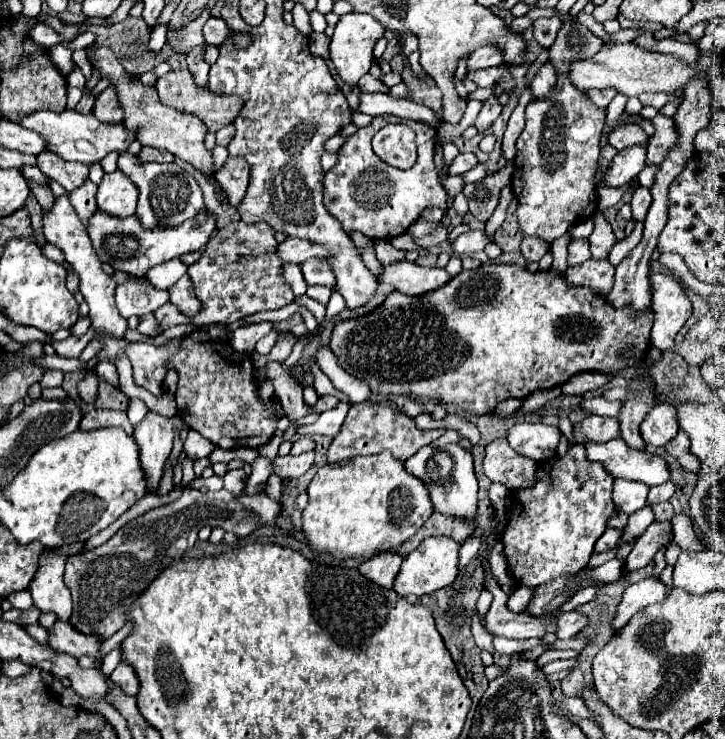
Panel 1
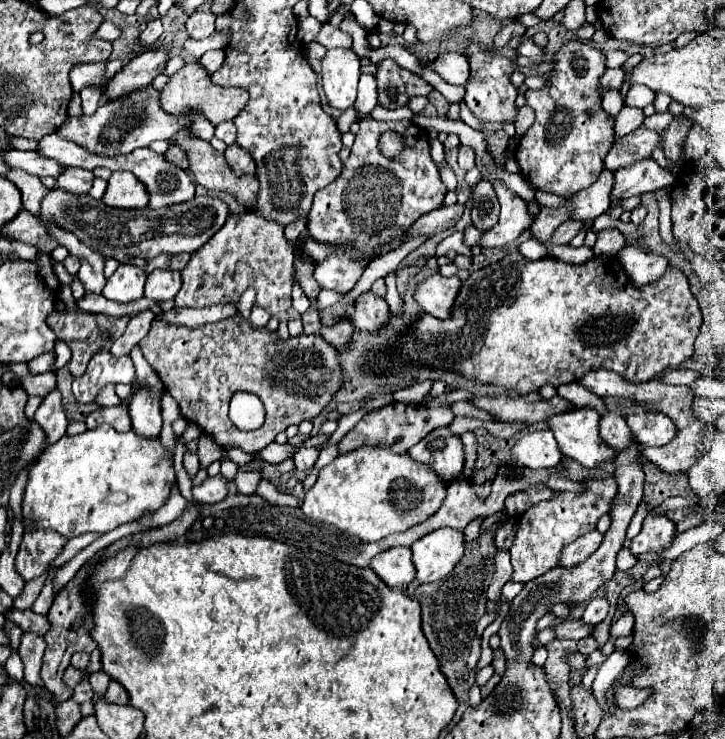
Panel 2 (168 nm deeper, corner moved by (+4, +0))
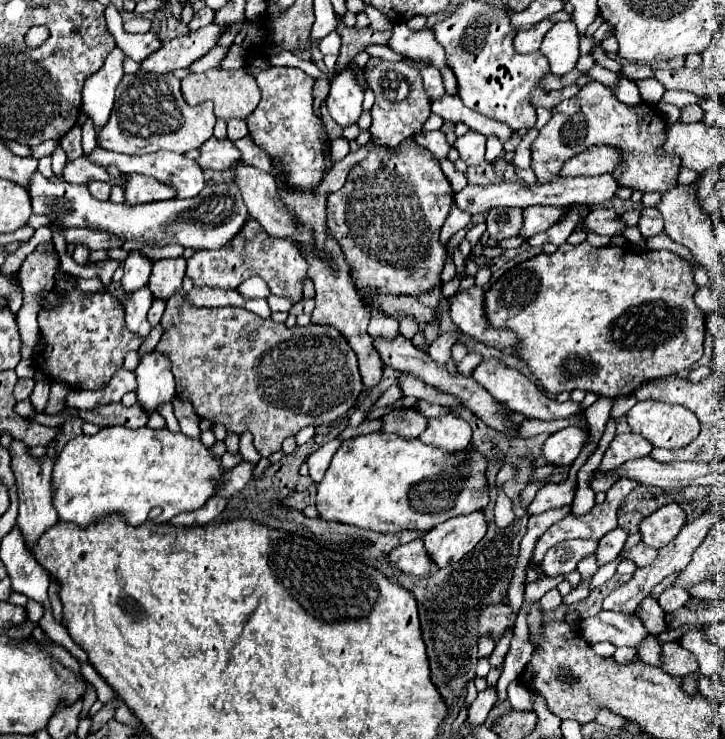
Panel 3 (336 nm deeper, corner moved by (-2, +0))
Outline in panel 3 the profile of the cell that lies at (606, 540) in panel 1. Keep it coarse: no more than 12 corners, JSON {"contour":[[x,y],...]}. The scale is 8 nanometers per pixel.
{"contour":[[586,539],[562,541],[548,549],[542,571],[566,575],[598,547]]}

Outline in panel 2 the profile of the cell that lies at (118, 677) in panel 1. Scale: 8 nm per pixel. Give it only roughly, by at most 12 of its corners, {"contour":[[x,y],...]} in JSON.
{"contour":[[110,681],[106,701],[128,703],[128,691],[118,681]]}

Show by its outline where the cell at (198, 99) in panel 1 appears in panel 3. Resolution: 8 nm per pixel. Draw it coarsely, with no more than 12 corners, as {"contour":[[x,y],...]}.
{"contour":[[244,69],[182,79],[188,105],[212,101],[216,117],[246,119],[260,103]]}

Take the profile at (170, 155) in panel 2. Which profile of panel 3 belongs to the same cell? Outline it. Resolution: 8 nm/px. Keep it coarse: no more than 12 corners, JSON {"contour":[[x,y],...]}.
{"contour":[[230,139],[204,143],[198,165],[226,171],[242,161]]}

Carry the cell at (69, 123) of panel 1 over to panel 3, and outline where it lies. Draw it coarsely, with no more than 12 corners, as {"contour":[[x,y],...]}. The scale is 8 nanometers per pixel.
{"contour":[[172,73],[124,75],[98,145],[186,153],[212,137]]}

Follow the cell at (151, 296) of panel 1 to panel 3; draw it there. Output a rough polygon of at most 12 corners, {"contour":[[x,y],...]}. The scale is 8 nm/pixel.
{"contour":[[136,251],[124,261],[126,293],[146,287],[152,261]]}

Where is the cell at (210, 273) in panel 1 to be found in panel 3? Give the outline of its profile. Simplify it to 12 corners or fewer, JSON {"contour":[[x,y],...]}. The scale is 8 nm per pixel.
{"contour":[[250,219],[232,245],[196,251],[196,287],[236,289],[258,275],[302,299],[308,263],[292,241]]}

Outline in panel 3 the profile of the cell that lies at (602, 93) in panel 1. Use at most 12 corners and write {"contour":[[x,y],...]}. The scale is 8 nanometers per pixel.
{"contour":[[626,63],[624,75],[632,79],[652,77],[650,65]]}

